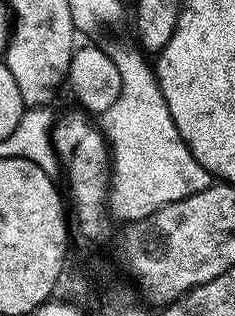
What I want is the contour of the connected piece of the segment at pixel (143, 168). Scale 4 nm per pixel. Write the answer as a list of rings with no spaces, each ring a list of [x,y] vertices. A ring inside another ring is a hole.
[[[119,40],[105,44],[105,51],[113,58],[117,74],[121,74],[121,94],[117,94],[117,102],[101,113],[103,137],[111,150],[109,208],[123,222],[130,222],[161,210],[161,206],[169,202],[205,190],[213,183],[213,177],[193,158],[181,138],[148,57],[138,47],[130,48]]]

